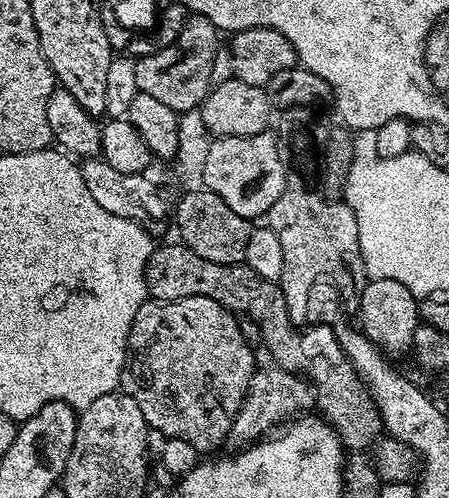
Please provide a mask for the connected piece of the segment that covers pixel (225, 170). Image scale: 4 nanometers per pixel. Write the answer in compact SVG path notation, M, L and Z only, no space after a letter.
M265 131L249 137L217 137L206 154L203 188L214 191L218 199L226 199L232 210L249 219L263 218L284 190L286 161L279 140L270 134Z

